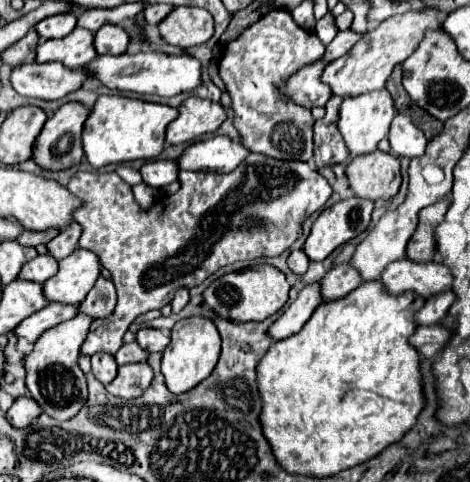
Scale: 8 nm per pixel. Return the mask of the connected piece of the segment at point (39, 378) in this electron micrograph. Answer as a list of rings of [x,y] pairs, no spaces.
[[[76,313],[76,317],[44,331],[34,343],[32,353],[24,359],[28,391],[40,403],[42,411],[58,421],[74,417],[86,403],[88,389],[86,389],[84,373],[78,367],[78,357],[80,357],[80,345],[88,335],[92,321],[94,319],[90,315]]]

